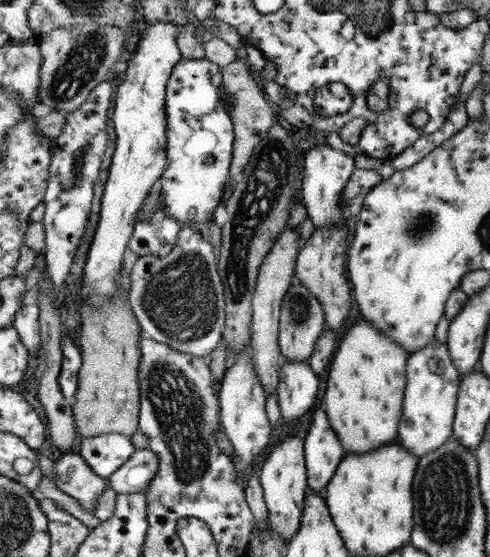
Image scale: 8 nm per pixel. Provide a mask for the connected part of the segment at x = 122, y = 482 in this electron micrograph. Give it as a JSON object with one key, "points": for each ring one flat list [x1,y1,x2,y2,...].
{"points":[[136,449,131,458,109,479,116,494,144,493,160,470,160,457,152,449]]}

